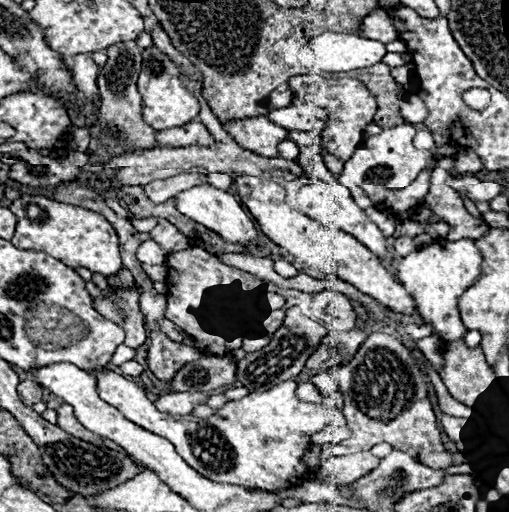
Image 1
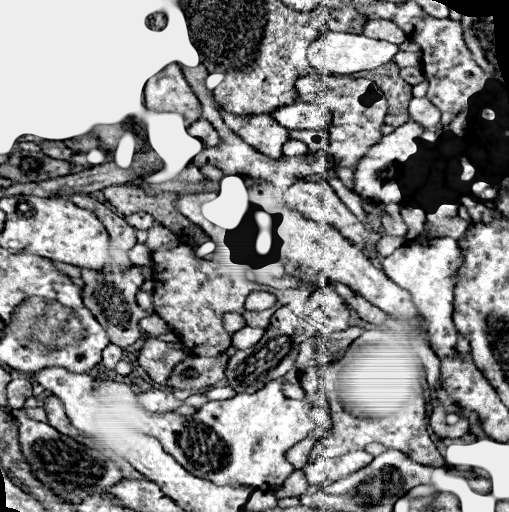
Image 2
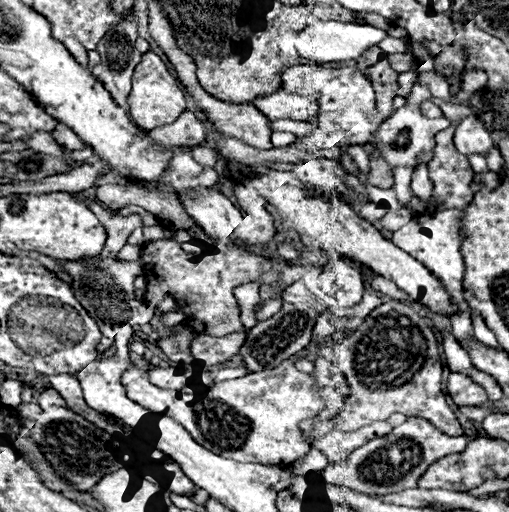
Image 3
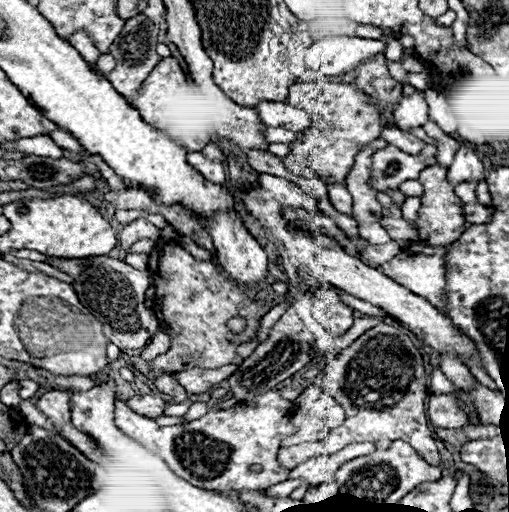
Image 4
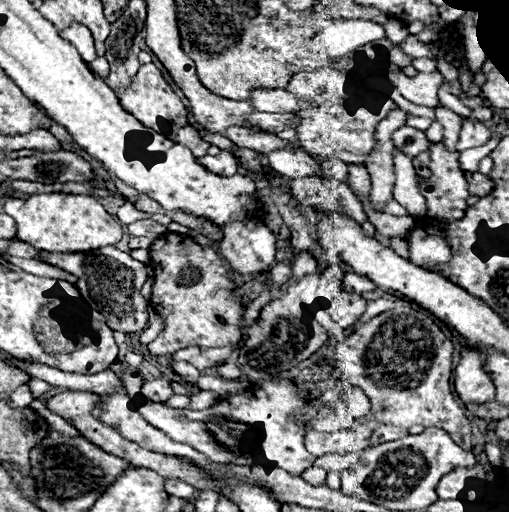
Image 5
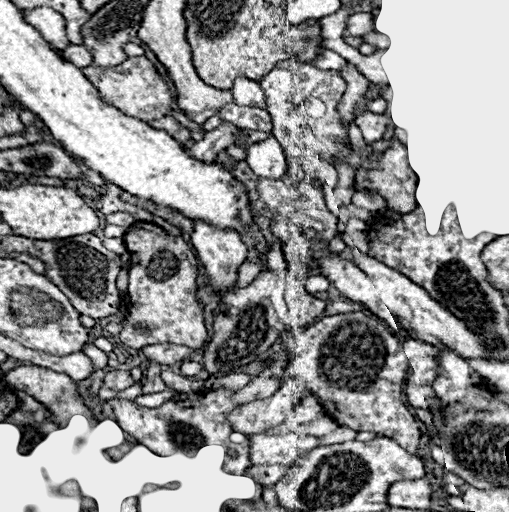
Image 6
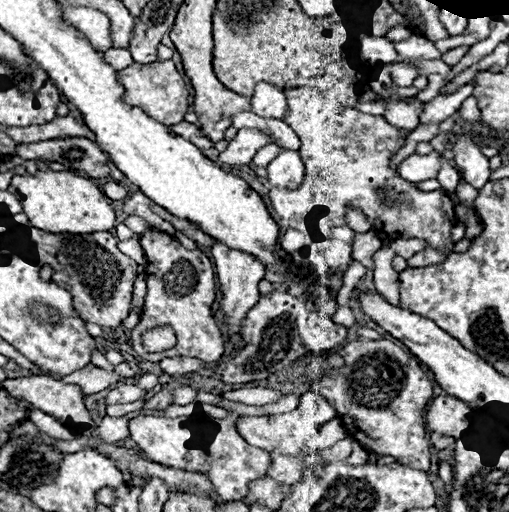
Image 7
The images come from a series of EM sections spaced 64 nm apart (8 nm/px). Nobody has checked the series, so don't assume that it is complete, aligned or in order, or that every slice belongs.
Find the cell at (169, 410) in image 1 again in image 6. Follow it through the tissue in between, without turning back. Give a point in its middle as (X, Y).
(117, 380)

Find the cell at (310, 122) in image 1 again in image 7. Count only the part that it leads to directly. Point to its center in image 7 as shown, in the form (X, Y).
(268, 102)

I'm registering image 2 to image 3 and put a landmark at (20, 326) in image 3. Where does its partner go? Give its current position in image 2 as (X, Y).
(23, 327)

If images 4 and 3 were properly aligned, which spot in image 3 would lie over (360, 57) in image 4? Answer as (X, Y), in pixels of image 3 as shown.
(354, 42)

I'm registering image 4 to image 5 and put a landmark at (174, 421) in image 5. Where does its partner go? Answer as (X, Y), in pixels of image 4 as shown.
(149, 437)

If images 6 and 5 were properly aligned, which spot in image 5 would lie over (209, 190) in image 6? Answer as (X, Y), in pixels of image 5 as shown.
(236, 196)

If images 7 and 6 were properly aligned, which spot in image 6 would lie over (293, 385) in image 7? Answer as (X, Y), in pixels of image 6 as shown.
(273, 365)

